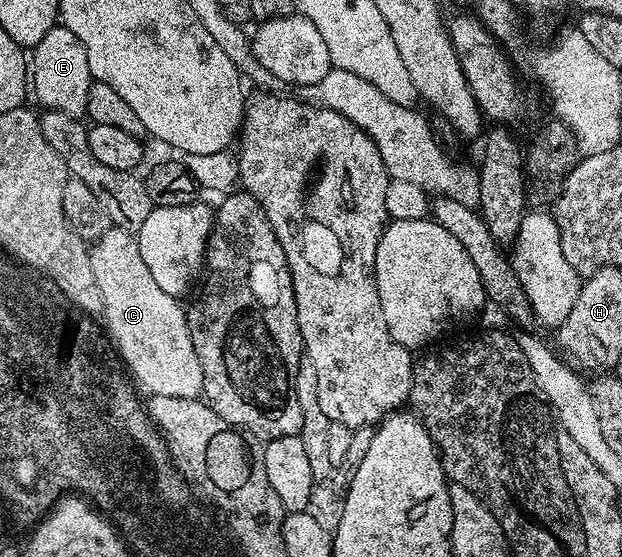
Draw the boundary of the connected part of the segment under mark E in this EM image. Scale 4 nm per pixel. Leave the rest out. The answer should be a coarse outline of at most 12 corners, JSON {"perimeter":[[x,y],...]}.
{"perimeter":[[57,23],[30,53],[45,110],[79,118],[93,83],[86,47]]}

